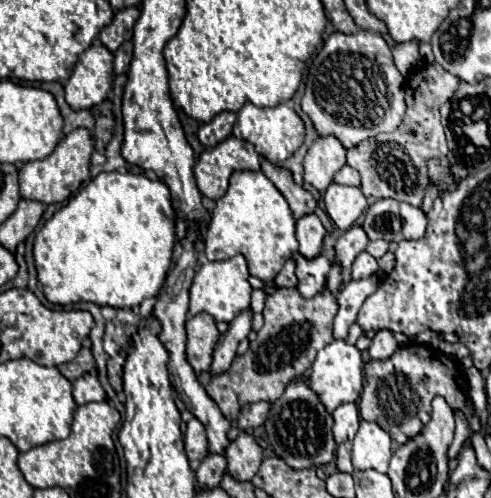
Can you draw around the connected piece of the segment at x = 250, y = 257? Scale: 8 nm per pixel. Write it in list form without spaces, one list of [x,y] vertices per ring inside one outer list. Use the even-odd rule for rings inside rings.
[[[238,170],[230,176],[228,192],[216,200],[204,236],[204,254],[208,260],[226,260],[242,254],[252,276],[274,282],[284,262],[298,250],[294,226],[296,220],[280,190],[260,170]]]

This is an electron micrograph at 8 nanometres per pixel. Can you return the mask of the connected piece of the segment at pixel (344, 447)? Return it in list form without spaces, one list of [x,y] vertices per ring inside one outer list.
[[[352,442],[340,444],[336,448],[336,468],[338,468],[338,472],[354,474],[354,468],[352,468],[352,462],[350,462],[350,448],[352,448]]]

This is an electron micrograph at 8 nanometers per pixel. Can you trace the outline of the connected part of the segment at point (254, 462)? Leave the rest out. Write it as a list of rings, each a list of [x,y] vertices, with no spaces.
[[[240,432],[224,450],[224,456],[228,460],[228,472],[236,480],[244,482],[252,480],[252,476],[258,472],[262,462],[262,448],[252,434]]]

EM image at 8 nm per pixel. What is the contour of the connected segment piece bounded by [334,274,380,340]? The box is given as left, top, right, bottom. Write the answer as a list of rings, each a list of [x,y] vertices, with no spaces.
[[[372,274],[362,280],[350,280],[348,284],[342,286],[338,292],[338,314],[334,316],[334,338],[336,340],[346,340],[348,338],[348,328],[356,322],[356,314],[362,306],[362,300],[378,288],[378,274]]]

